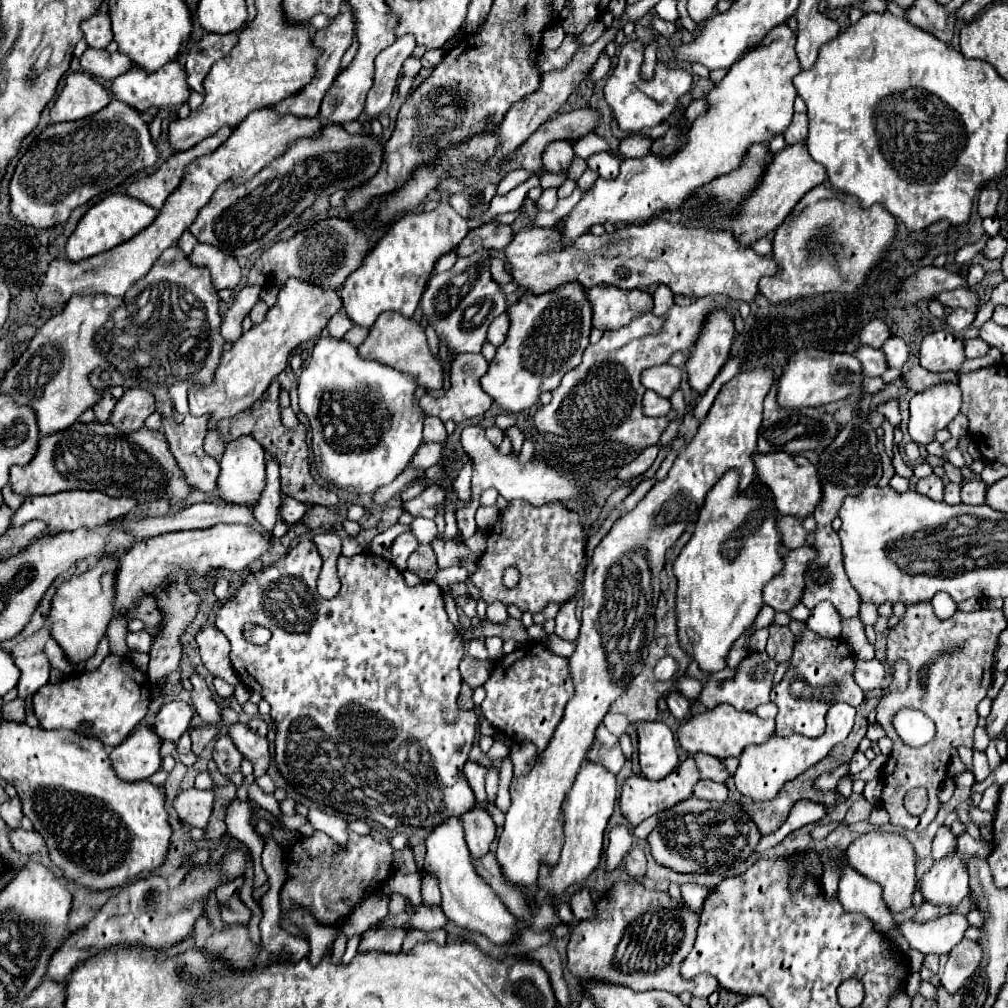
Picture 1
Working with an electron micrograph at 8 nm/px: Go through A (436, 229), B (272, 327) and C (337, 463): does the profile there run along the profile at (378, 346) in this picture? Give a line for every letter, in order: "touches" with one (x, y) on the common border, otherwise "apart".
A: touches (390, 310)
B: apart
C: touches (388, 366)

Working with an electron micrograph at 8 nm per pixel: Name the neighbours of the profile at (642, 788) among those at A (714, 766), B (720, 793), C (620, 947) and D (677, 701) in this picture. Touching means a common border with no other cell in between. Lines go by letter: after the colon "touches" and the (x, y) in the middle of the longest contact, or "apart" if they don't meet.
A: touches (696, 766)
B: touches (694, 786)
C: apart
D: apart

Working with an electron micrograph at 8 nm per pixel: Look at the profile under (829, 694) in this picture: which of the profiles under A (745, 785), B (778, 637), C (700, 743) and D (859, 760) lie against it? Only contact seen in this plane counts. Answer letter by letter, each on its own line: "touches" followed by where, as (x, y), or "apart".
A: touches (825, 722)
B: touches (792, 650)
C: touches (775, 725)
D: apart

